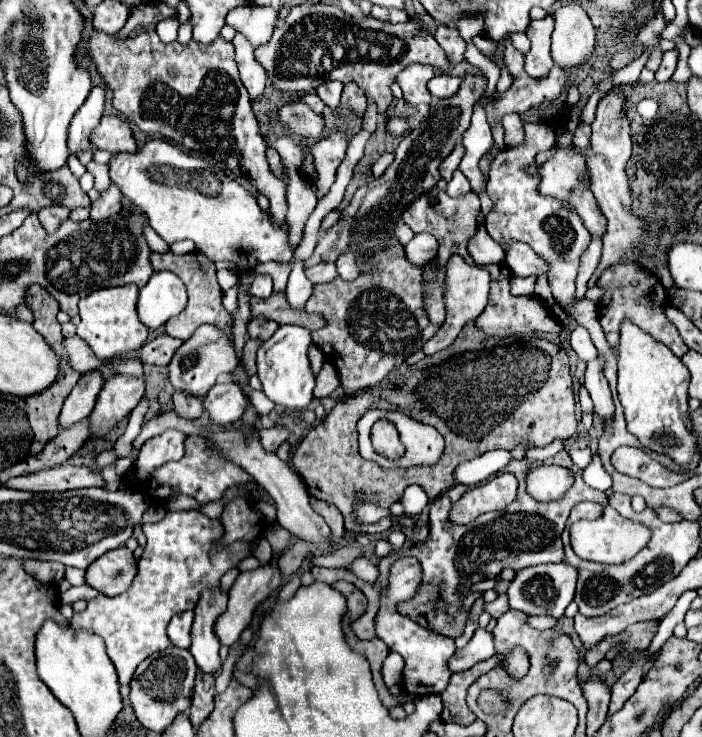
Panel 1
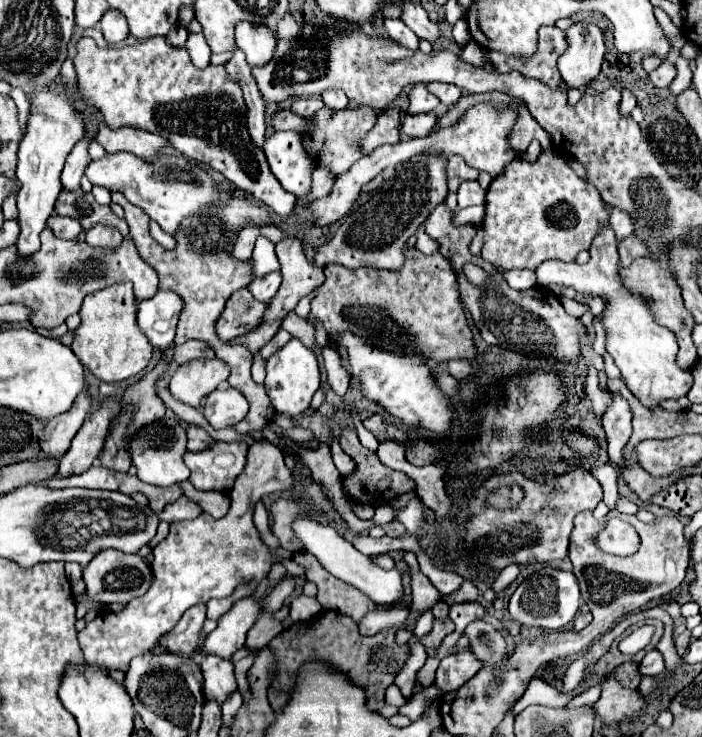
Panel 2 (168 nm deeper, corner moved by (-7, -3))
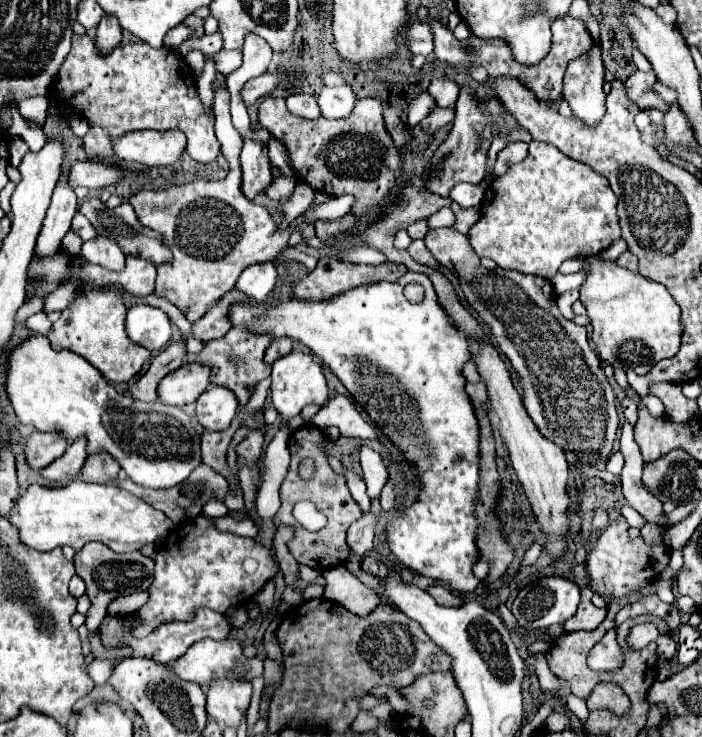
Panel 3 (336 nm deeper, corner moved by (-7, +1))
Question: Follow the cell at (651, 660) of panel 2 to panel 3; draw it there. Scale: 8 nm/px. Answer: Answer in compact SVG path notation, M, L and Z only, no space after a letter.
M662 635L656 643L658 643L658 649L656 649L658 661L666 661L666 659L672 659L672 657L674 657L674 653L676 653L676 643L674 643L672 637Z

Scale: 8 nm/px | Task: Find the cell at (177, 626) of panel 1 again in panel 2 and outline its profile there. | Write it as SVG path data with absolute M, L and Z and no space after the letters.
M194 605L190 607L182 619L178 621L178 625L168 631L168 635L160 637L158 645L166 647L170 653L176 653L180 657L190 657L200 641L200 633L206 621L206 605Z

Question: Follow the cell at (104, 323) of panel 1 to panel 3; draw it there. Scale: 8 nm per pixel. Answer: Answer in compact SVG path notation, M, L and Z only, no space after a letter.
M104 287L94 289L80 295L70 307L66 307L60 319L54 323L48 339L54 349L70 349L82 355L88 363L92 363L106 381L124 383L130 381L142 365L150 359L150 351L132 343L126 335L126 311L128 307L122 301L120 287Z

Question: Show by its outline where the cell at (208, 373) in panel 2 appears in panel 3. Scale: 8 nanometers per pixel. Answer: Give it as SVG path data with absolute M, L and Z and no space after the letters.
M186 361L180 369L168 373L158 385L158 395L164 403L182 407L186 403L194 403L204 389L210 385L212 369L208 365Z

